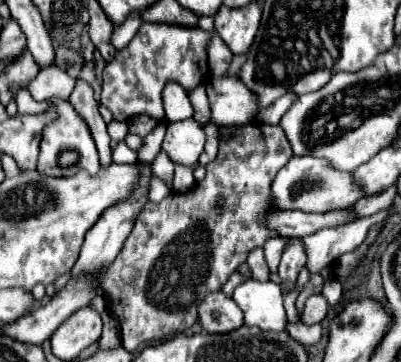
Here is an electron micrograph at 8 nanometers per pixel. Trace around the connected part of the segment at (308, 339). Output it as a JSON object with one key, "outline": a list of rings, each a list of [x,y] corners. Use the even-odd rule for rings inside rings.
{"outline":[[[301,321],[288,323],[286,331],[292,338],[300,340],[304,346],[316,346],[323,336],[323,329],[320,323],[314,325],[308,325]]]}

